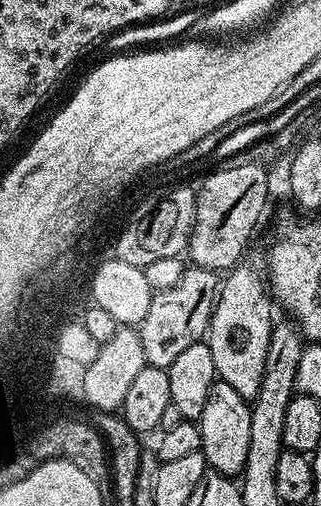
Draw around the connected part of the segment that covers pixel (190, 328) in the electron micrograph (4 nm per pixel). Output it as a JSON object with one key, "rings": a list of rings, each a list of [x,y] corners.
{"rings":[[[187,266],[184,277],[172,285],[172,289],[155,291],[148,314],[136,330],[140,345],[144,345],[144,357],[151,368],[168,369],[184,349],[203,342],[210,330],[210,315],[214,312],[215,292],[220,287],[220,275],[203,267]]]}

